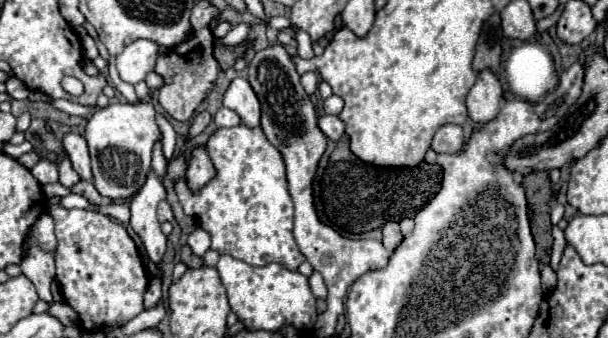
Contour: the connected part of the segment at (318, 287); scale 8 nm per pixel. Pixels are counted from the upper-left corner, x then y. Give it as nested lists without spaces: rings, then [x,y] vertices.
[[[314,271],[308,280],[311,291],[315,297],[325,299],[327,297],[327,288],[321,274],[319,274],[317,271]]]

